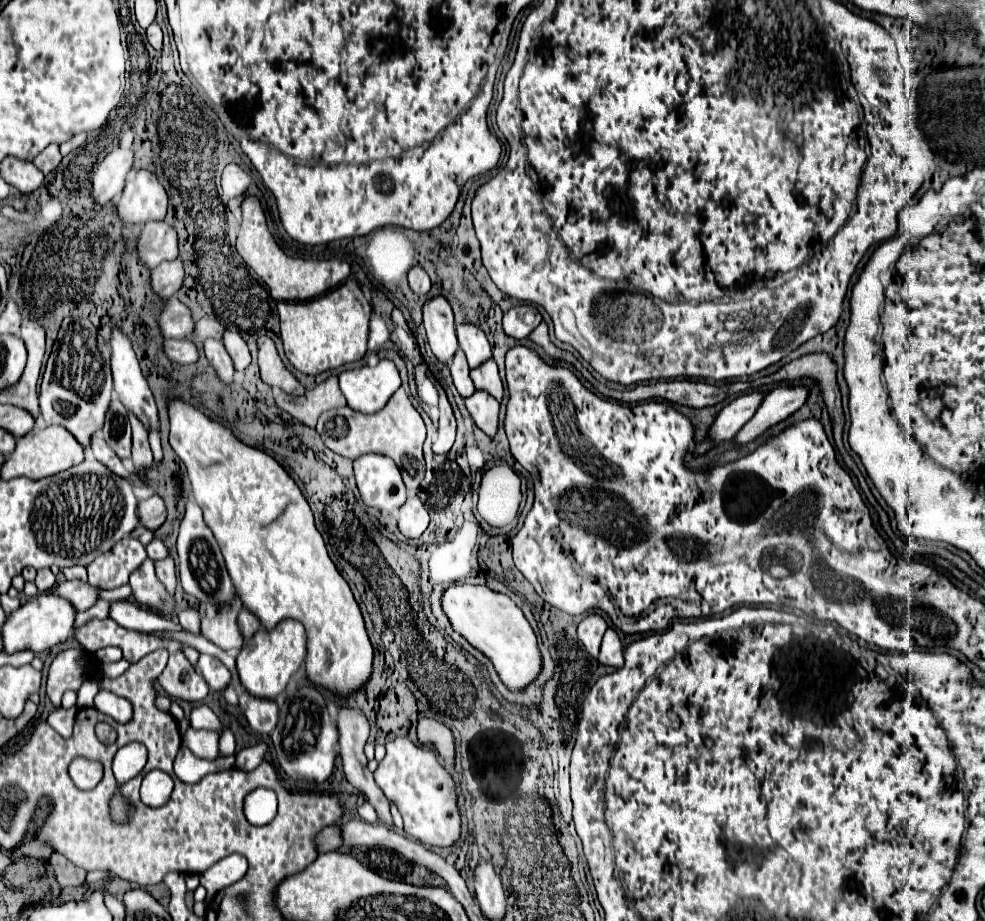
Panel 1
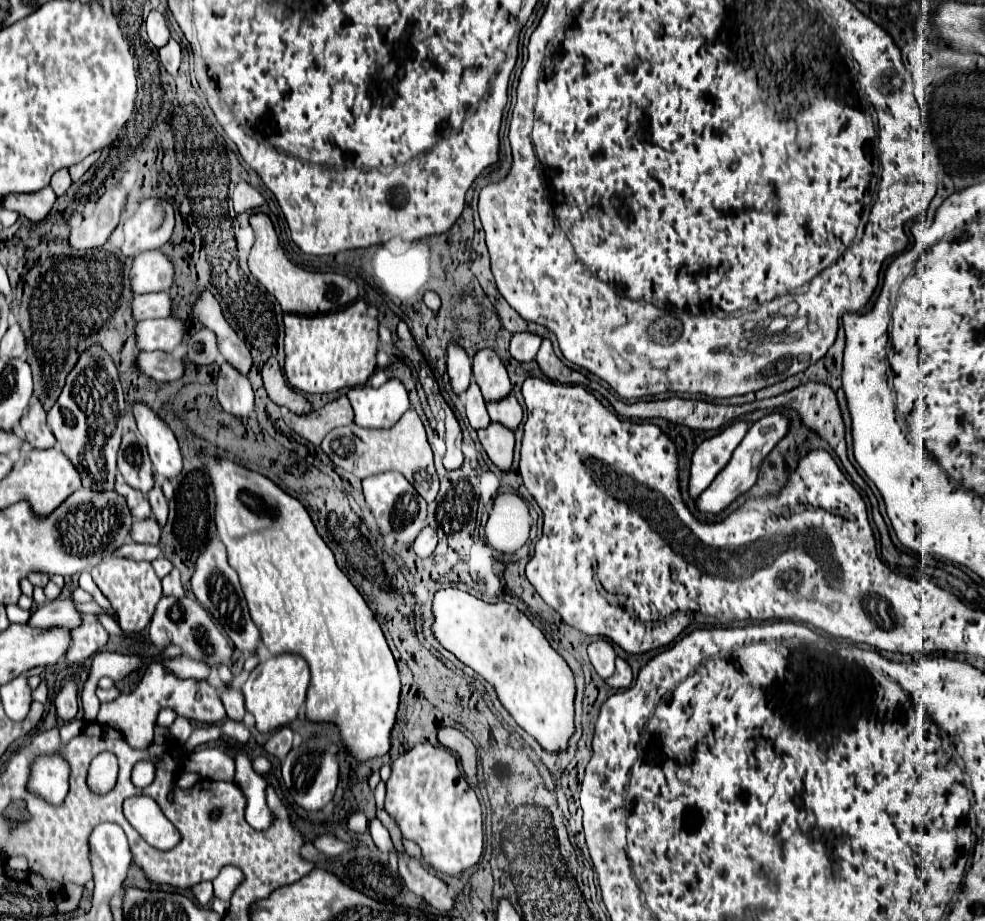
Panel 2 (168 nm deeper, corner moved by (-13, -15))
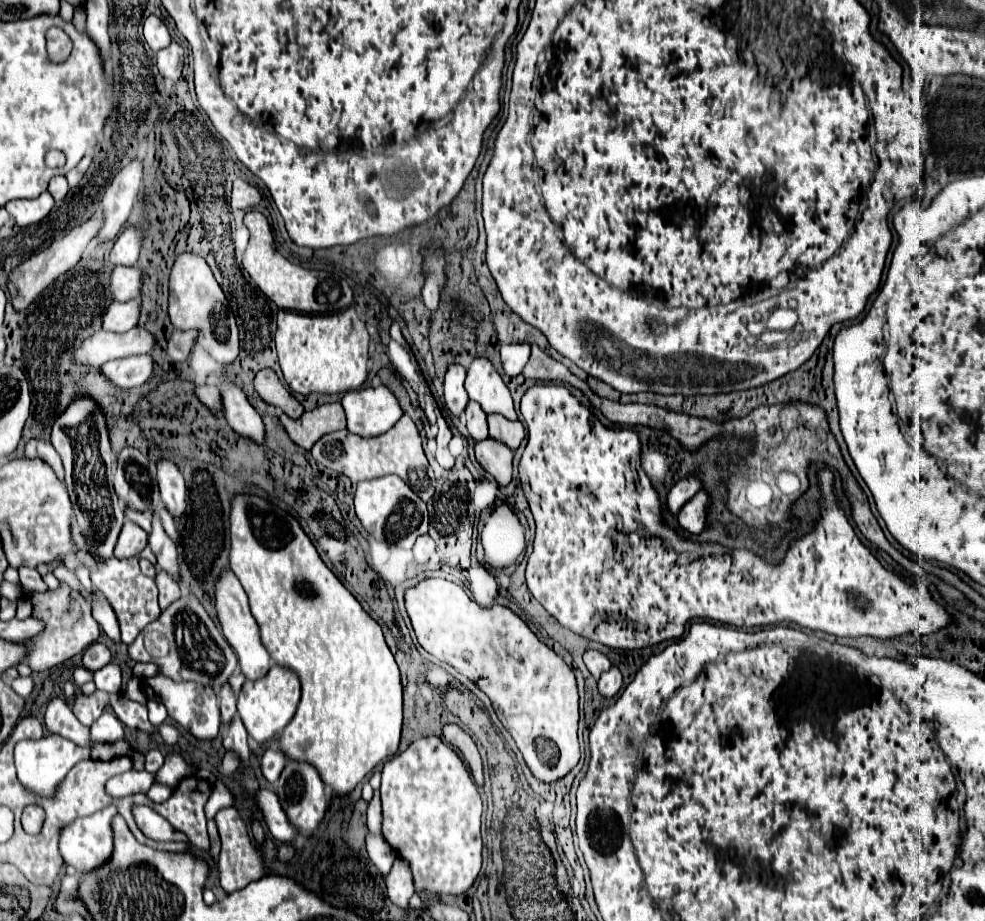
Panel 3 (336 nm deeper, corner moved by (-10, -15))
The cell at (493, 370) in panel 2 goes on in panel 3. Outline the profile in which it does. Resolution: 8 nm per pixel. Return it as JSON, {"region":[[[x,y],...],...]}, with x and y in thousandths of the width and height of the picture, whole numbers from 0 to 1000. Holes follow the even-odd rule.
{"region":[[[485,388],[479,392],[471,420],[473,420],[475,431],[479,435],[487,438],[487,442],[493,451],[504,448],[504,451],[510,451],[518,457],[526,455],[518,425],[495,390]]]}

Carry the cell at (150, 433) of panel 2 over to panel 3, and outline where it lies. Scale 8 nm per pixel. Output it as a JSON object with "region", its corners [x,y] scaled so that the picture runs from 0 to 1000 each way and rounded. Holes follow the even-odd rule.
{"region":[[[173,501],[160,503],[160,520],[162,520],[162,540],[166,550],[173,555],[177,564],[187,561],[189,557],[189,527],[181,507]]]}

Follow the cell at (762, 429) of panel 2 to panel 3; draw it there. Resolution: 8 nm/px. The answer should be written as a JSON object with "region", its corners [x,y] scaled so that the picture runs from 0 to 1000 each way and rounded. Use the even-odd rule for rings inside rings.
{"region":[[[711,533],[688,555],[690,574],[701,581],[709,581],[717,568],[717,553],[719,553],[719,537]]]}

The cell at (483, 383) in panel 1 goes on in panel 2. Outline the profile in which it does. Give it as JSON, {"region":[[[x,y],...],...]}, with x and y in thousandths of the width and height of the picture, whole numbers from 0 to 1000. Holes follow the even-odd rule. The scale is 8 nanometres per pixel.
{"region":[[[519,427],[503,438],[494,438],[494,446],[496,446],[498,457],[511,459],[517,466],[525,466],[525,461],[531,455],[531,444],[529,444],[523,427]]]}

